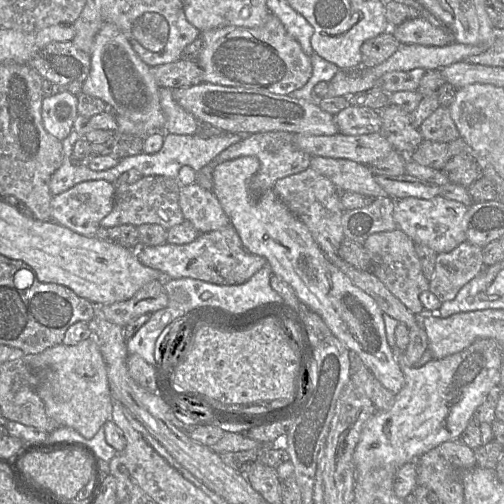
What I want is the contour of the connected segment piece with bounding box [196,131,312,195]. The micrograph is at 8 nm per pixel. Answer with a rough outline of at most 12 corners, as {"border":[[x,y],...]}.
{"border":[[293,133],[246,135],[197,171],[196,183],[212,192],[213,171],[225,161],[256,157],[250,190],[259,195],[300,173],[312,157]]}

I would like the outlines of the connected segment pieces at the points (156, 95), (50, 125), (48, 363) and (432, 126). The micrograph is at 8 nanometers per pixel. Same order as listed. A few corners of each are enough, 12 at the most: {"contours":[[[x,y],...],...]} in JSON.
{"contours":[[[111,23],[97,33],[81,92],[163,131],[160,86]],[[62,89],[44,97],[45,130],[58,140],[73,130],[78,96]],[[94,337],[23,360],[46,414],[91,439],[111,419]],[[439,106],[419,127],[424,140],[460,138],[450,108]]]}

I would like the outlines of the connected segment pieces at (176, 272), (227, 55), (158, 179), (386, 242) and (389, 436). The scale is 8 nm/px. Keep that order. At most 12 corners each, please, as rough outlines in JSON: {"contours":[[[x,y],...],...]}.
{"contours":[[[231,225],[188,244],[141,246],[171,279],[243,284],[267,263]],[[272,13],[202,31],[203,82],[289,95],[311,57]],[[142,176],[117,184],[100,226],[185,220],[177,178]],[[398,228],[364,242],[371,272],[412,314],[429,289]],[[491,338],[409,367],[365,423],[357,472],[416,461],[460,438],[498,393]]]}

